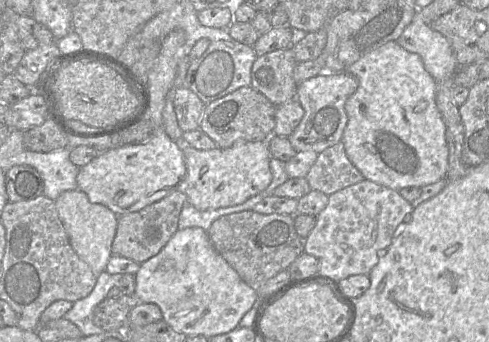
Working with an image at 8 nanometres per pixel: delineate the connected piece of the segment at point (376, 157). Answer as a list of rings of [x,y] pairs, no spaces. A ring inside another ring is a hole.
[[[390,41],[361,57],[345,72],[357,78],[358,87],[345,103],[347,125],[341,143],[364,179],[399,191],[408,187],[422,188],[446,178],[449,149],[446,125],[436,104],[438,83],[426,71],[420,56],[406,51],[397,41]]]

